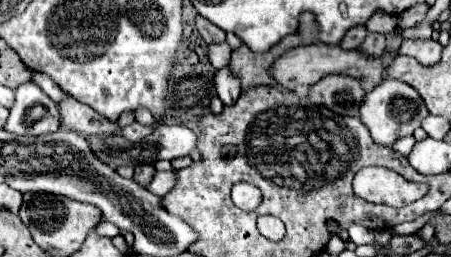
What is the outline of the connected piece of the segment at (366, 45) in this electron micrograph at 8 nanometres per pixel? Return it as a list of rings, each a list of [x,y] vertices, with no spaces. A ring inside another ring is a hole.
[[[370,32],[360,48],[362,48],[362,52],[368,52],[372,56],[380,56],[386,48],[386,36],[378,34],[378,32]]]

